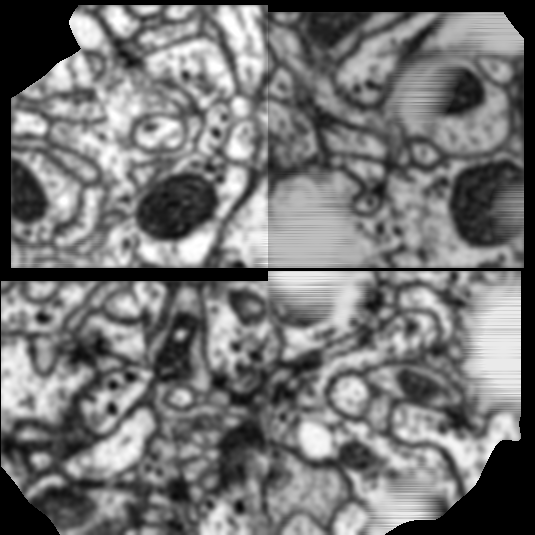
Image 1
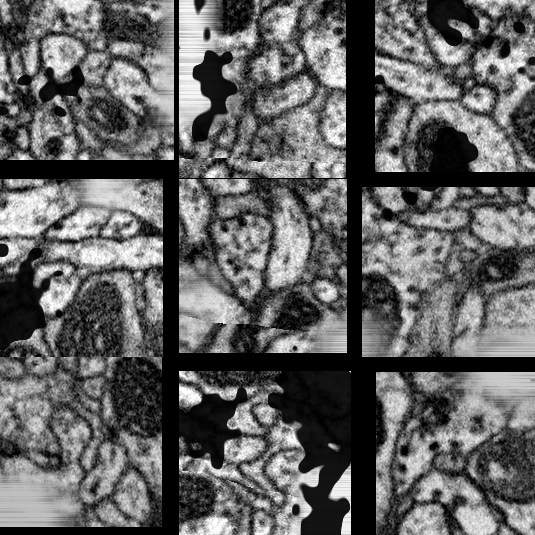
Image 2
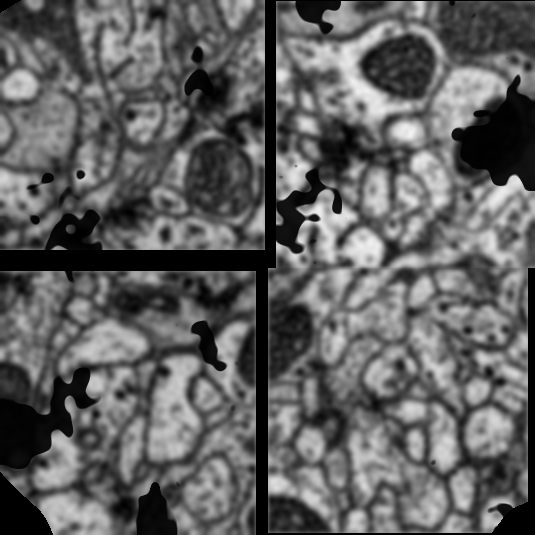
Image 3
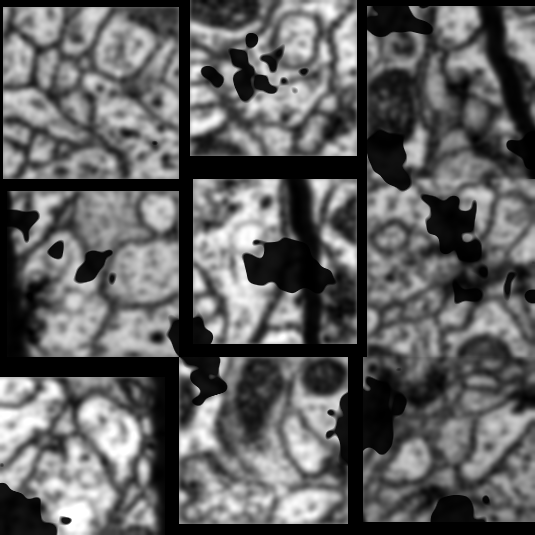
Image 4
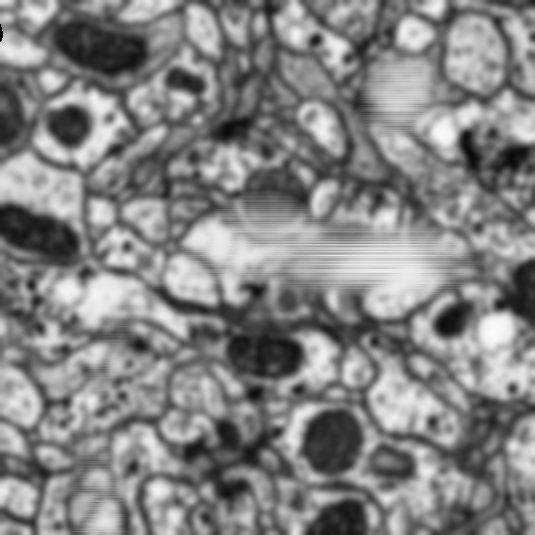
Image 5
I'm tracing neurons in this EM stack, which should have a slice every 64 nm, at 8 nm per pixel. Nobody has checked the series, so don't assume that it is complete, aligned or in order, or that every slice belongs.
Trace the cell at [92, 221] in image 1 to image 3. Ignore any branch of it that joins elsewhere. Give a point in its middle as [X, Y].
[311, 443]

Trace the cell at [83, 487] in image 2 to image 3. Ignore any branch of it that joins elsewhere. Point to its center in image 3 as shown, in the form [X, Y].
[485, 324]

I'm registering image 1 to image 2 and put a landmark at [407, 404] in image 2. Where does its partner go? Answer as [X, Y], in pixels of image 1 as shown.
[203, 257]

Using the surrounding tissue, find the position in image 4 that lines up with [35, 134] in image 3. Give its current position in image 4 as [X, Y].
[110, 226]

